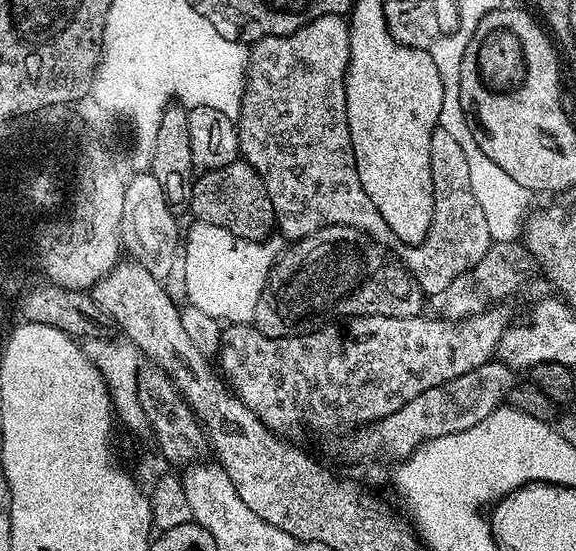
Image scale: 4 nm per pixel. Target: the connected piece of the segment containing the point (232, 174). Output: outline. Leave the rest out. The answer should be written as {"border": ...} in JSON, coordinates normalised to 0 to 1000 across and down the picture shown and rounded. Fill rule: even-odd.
{"border":[[[424,290],[344,314],[325,381],[337,388],[333,394],[340,401],[394,414],[394,421],[431,439],[465,434],[467,423],[477,417],[477,390],[464,341],[443,305],[436,305],[436,298]]]}

